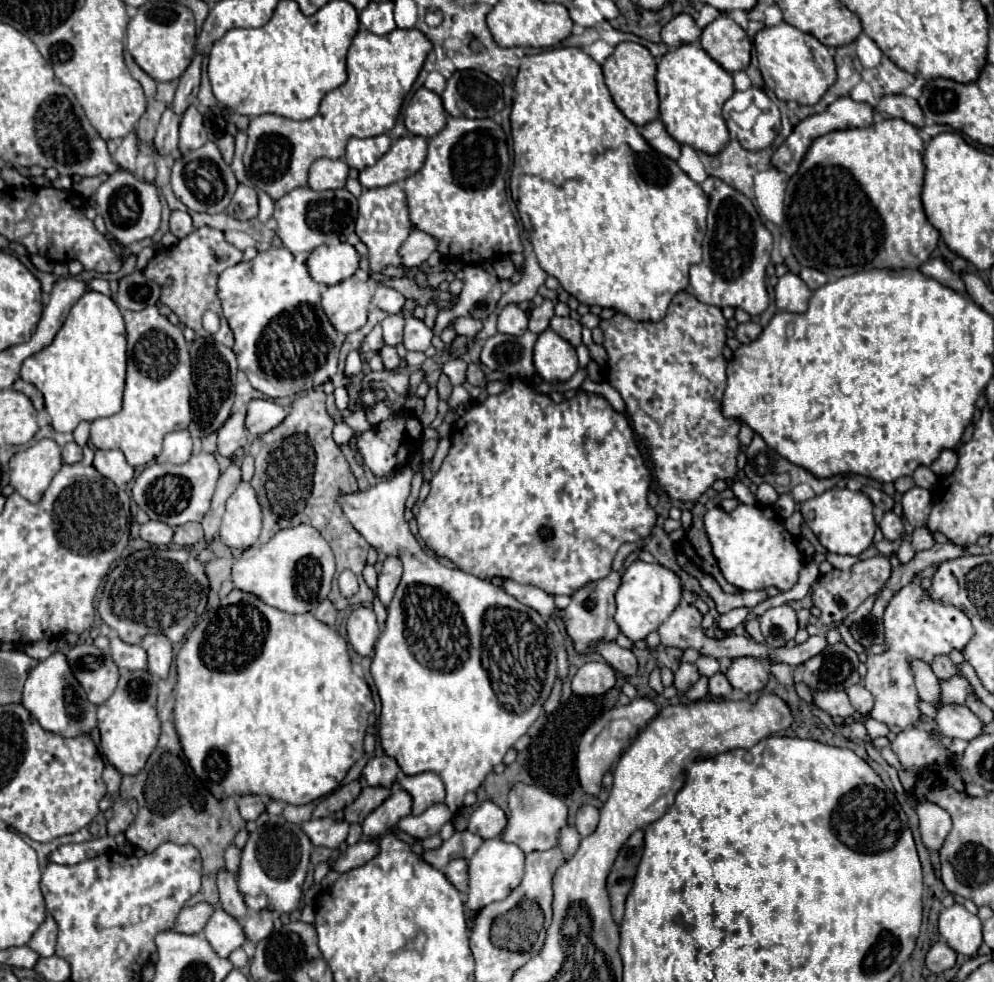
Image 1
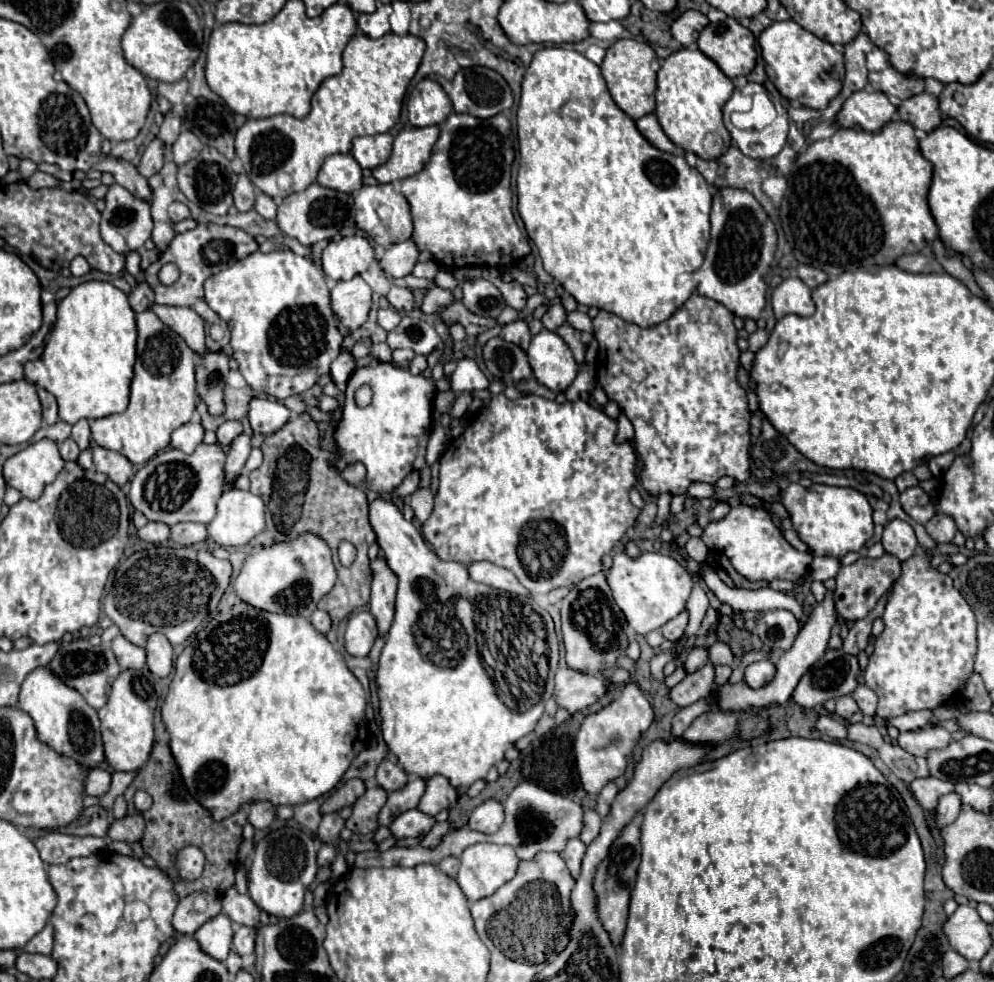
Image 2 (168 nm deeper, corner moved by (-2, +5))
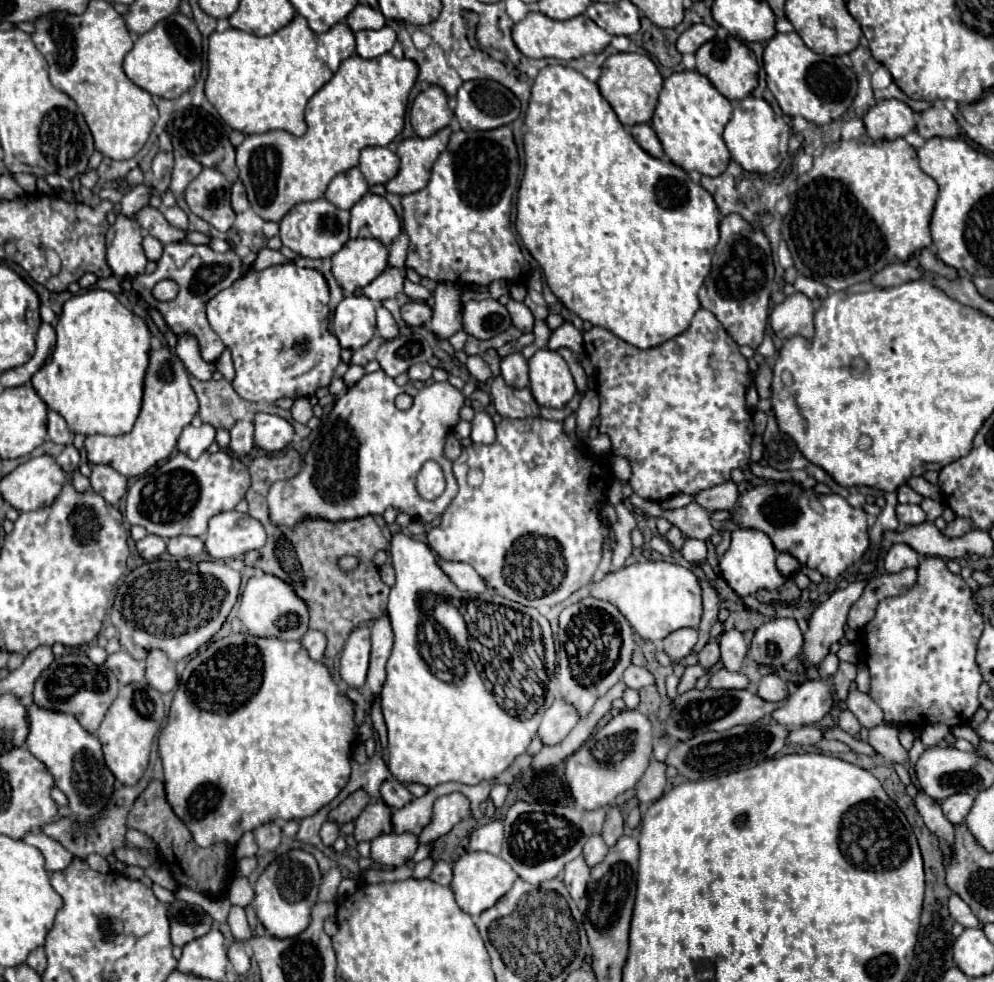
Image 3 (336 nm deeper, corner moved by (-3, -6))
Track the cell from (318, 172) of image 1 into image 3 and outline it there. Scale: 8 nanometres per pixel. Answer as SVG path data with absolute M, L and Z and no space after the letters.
M350 168L338 174L326 190L326 200L336 204L338 208L350 210L364 194L368 192L368 184L358 168Z

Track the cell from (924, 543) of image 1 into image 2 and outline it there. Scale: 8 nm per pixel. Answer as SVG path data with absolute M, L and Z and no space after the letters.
M935 515L927 525L925 525L927 533L931 535L933 541L937 543L949 543L957 531L955 521L951 521L951 517L947 515Z

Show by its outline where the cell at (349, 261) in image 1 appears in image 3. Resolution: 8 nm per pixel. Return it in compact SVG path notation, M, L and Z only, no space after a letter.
M354 238L332 256L332 274L344 292L354 292L370 284L388 266L388 248L380 240Z

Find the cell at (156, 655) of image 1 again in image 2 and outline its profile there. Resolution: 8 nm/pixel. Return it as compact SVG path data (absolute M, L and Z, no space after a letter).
M153 633L147 641L147 667L155 677L167 677L173 667L173 647L163 633Z

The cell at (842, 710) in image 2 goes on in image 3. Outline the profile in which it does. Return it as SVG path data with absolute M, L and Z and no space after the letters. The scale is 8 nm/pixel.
M842 710L840 718L838 718L838 726L840 726L844 732L848 732L850 736L856 736L856 734L860 732L860 722L858 722L856 716L854 716L852 712L848 712L848 710Z

